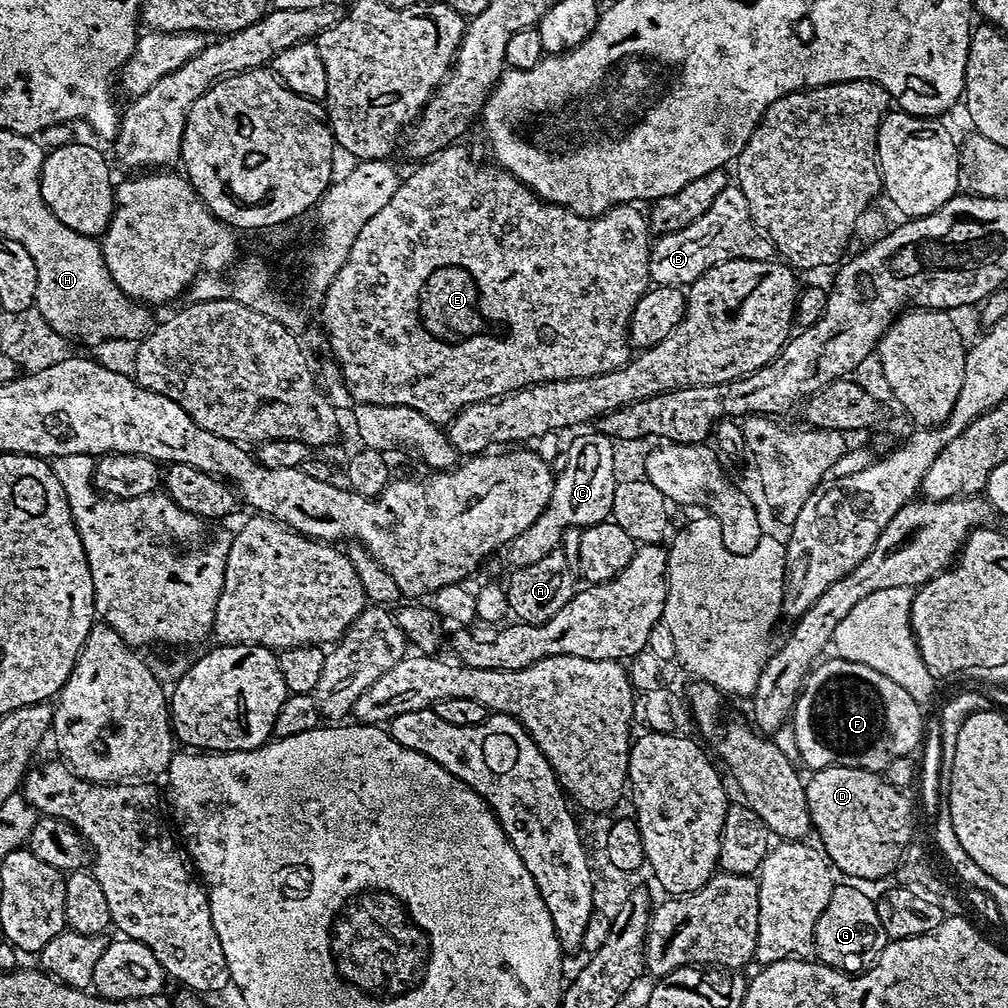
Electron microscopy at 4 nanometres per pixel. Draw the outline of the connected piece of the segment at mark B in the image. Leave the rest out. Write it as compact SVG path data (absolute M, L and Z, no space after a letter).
M729 186L726 190L722 190L722 194L718 194L718 198L714 198L714 206L710 206L710 210L702 214L702 218L690 222L690 226L682 230L659 237L651 245L648 254L648 279L656 286L662 284L691 286L699 276L706 274L706 270L727 260L770 260L773 259L773 256L772 241L754 222L750 214L750 202L746 202L746 194L742 194L739 186Z

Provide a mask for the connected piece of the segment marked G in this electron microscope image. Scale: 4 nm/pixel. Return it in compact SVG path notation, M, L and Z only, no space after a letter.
M852 882L837 883L830 894L830 902L818 918L814 956L817 961L839 972L859 974L867 972L884 949L886 937L880 927L876 900Z

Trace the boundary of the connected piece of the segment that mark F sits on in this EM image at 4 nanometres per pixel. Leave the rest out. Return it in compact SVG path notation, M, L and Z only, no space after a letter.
M831 659L817 663L809 672L796 699L796 706L792 709L790 727L796 739L796 756L804 759L808 770L846 766L867 772L887 773L890 762L903 756L912 756L921 747L926 719L925 713L920 713L923 712L922 706L914 702L914 698L910 698L910 694L906 694L898 682L886 678L886 674L878 674L878 670L862 666L862 662Z

